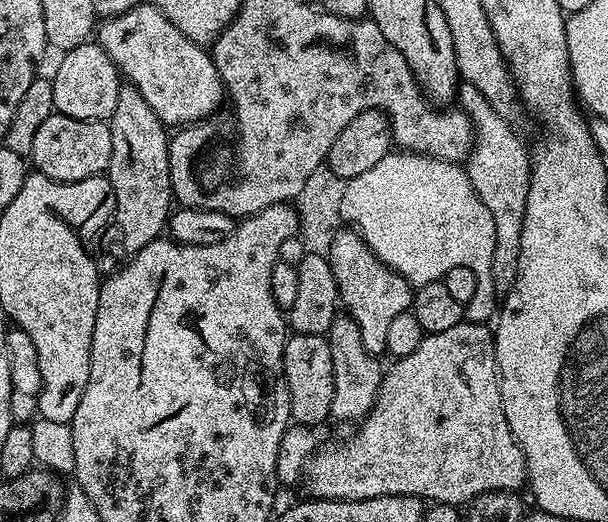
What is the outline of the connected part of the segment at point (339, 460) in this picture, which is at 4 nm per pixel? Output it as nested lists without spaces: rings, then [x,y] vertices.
[[[467,321],[454,325],[454,329],[446,329],[442,333],[425,335],[423,341],[406,357],[395,360],[392,368],[384,371],[384,380],[380,383],[378,397],[370,409],[370,413],[359,424],[360,427],[349,439],[341,443],[328,443],[319,448],[306,468],[302,480],[303,486],[308,486],[307,494],[313,499],[373,499],[383,495],[414,495],[432,503],[451,503],[467,505],[477,499],[482,493],[491,491],[515,491],[525,486],[528,470],[522,449],[506,421],[506,413],[502,405],[500,392],[500,374],[496,371],[496,340],[493,332],[485,324],[469,323]]]

